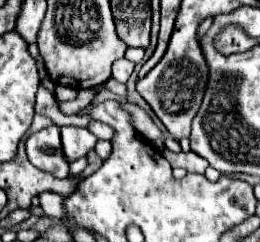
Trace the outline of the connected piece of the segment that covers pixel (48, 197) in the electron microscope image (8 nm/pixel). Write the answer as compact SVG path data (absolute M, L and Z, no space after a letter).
M42 193L39 195L41 201L41 209L45 215L49 215L51 219L61 219L63 217L63 197L57 193Z

